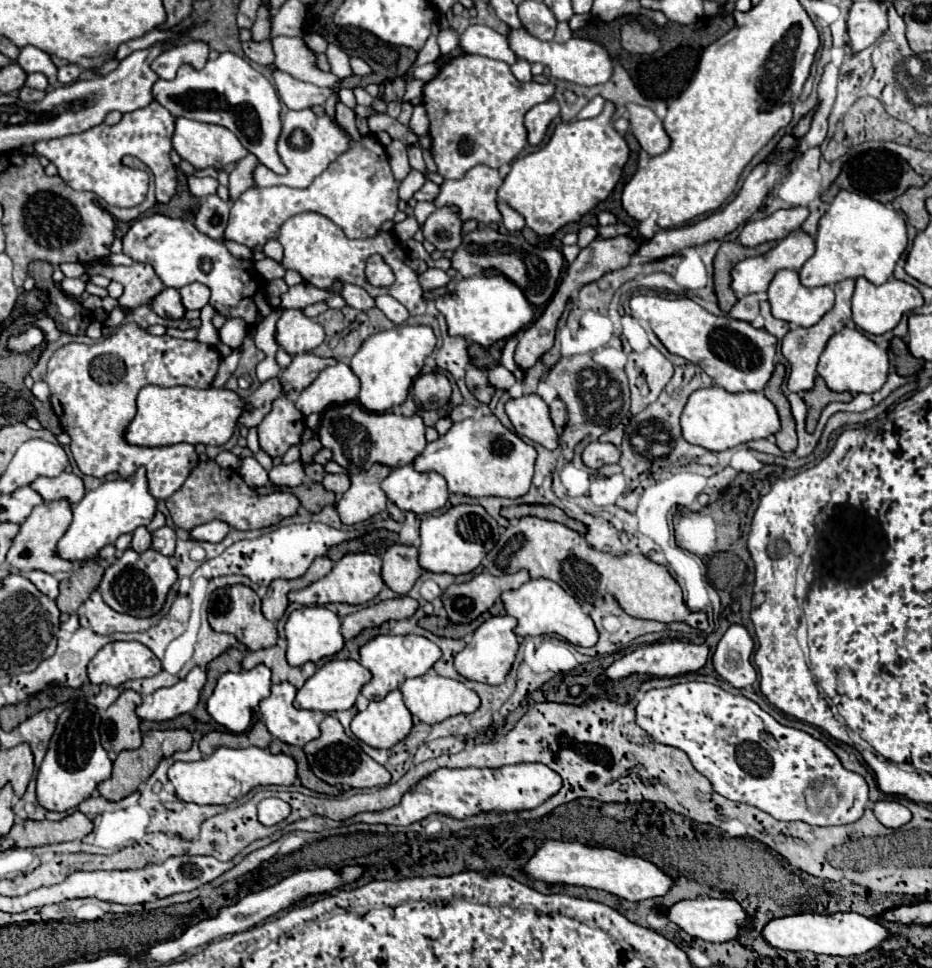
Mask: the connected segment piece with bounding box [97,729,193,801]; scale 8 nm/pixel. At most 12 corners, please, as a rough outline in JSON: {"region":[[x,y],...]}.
{"region":[[187,729],[149,731],[121,751],[97,791],[107,801],[135,793],[161,759],[187,751]]}

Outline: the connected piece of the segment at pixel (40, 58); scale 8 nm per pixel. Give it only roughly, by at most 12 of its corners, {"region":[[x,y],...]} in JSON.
{"region":[[23,47],[17,63],[25,73],[41,71],[51,85],[55,65],[45,51]]}

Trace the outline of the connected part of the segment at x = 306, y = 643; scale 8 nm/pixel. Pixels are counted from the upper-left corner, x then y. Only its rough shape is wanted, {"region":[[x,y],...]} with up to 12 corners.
{"region":[[301,607],[285,623],[287,661],[297,667],[339,653],[341,621]]}

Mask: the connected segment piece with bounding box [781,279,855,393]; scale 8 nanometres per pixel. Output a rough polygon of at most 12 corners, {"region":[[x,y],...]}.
{"region":[[853,279],[833,285],[835,305],[813,327],[783,337],[789,391],[815,383],[827,341],[851,319]]}

